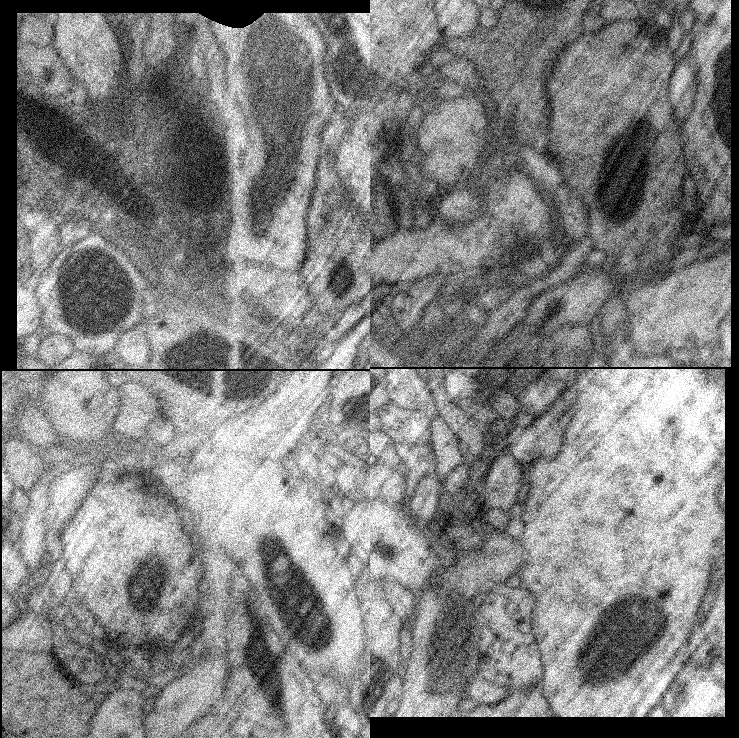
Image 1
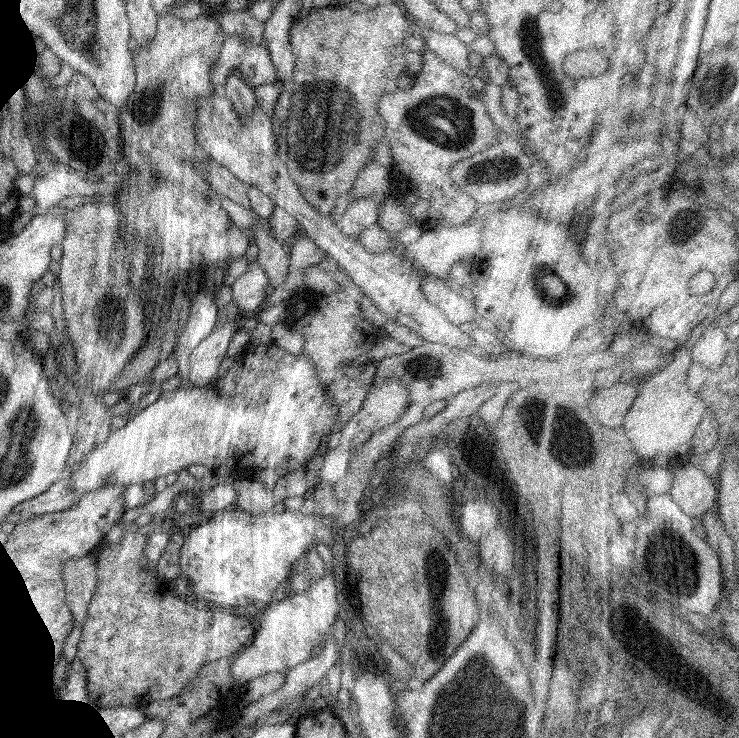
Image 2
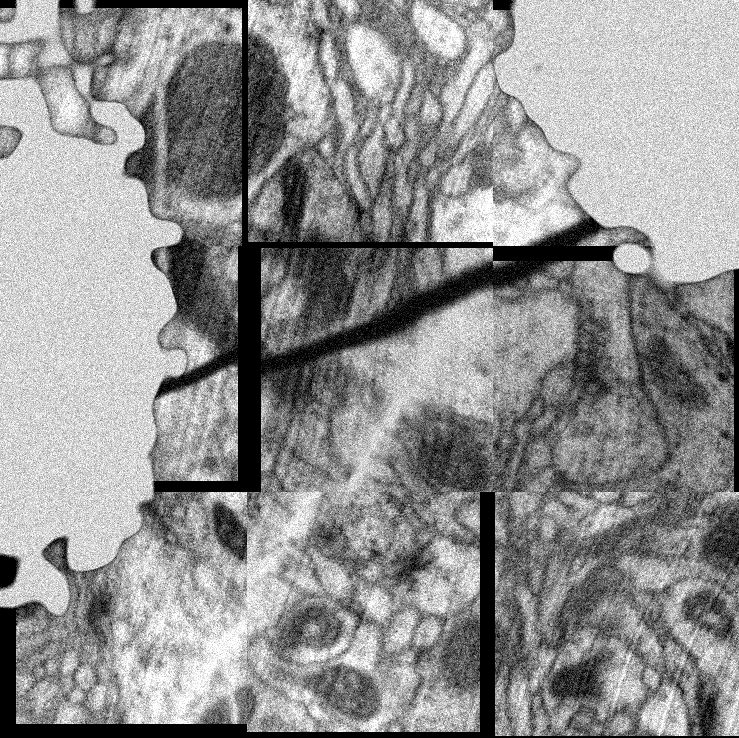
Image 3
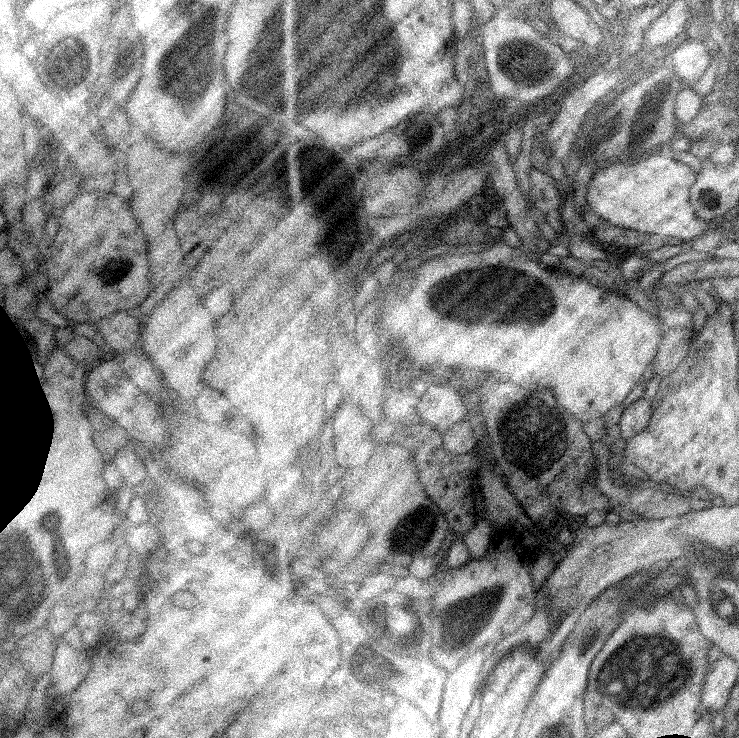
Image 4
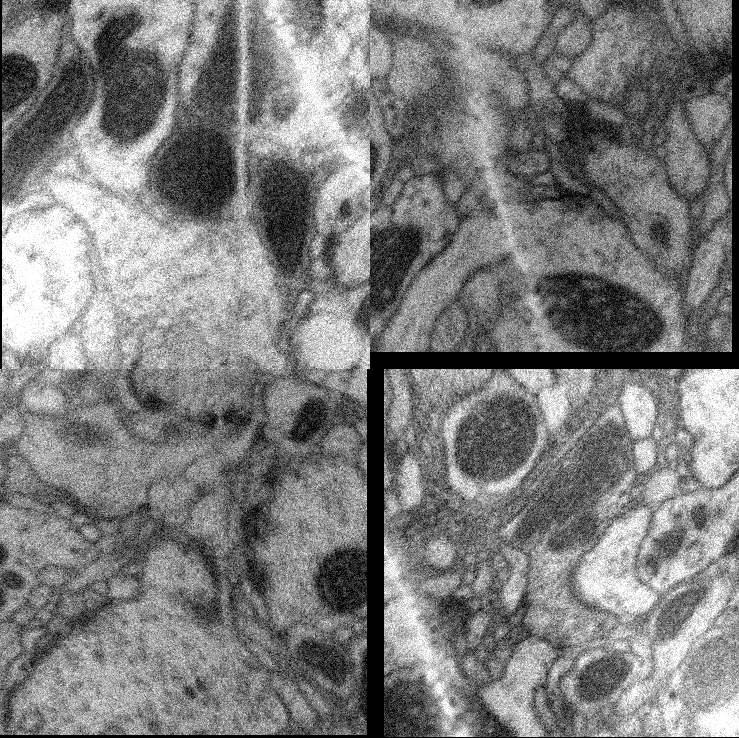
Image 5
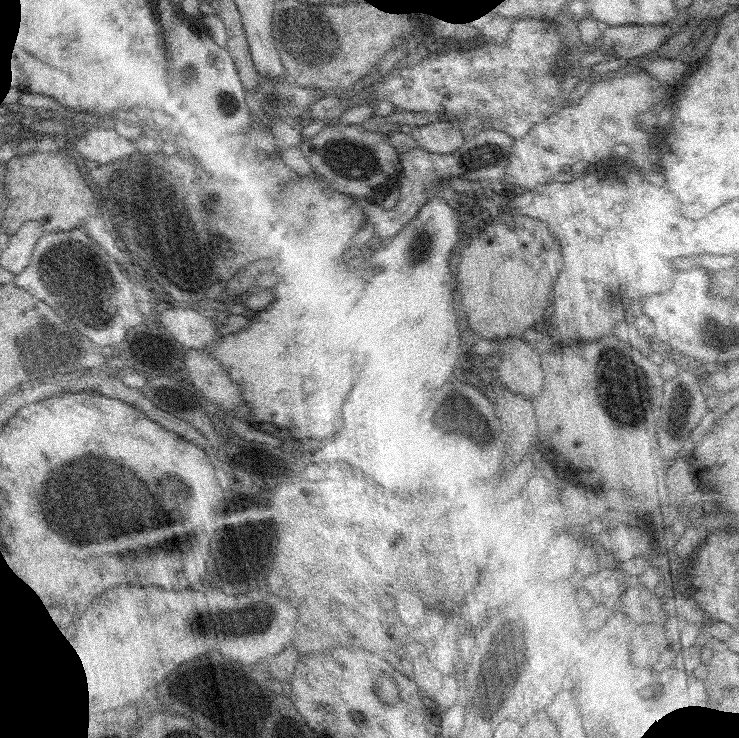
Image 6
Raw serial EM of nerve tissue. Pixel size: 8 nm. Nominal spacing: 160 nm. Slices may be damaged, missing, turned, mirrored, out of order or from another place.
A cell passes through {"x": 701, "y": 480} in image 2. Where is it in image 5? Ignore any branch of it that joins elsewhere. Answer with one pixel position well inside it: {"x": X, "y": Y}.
{"x": 68, "y": 354}

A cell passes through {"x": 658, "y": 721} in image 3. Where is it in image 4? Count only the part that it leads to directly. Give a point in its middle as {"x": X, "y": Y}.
{"x": 724, "y": 671}

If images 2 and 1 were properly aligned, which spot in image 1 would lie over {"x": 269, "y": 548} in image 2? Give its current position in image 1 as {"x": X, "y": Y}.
{"x": 475, "y": 233}

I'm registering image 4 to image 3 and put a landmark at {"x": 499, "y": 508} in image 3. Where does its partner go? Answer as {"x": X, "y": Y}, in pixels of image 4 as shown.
{"x": 563, "y": 494}

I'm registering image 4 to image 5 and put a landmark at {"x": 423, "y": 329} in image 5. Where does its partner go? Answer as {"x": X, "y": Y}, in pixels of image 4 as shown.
{"x": 485, "y": 698}

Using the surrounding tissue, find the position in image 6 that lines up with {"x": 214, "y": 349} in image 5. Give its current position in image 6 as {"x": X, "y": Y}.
{"x": 409, "y": 546}

